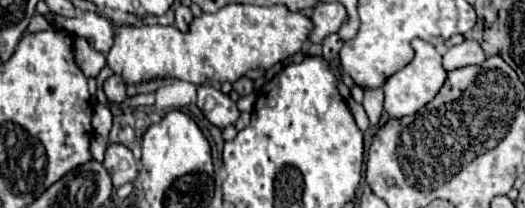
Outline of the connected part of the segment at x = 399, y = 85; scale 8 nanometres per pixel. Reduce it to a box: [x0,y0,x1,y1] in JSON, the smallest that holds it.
[382,38,446,118]

